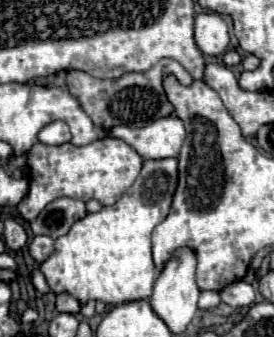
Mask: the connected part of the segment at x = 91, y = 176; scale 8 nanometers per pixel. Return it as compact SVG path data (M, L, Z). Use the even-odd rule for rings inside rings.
M104 137L86 147L76 147L72 143L64 143L58 147L50 147L44 143L36 143L28 151L28 169L30 169L30 191L22 203L18 203L20 215L32 223L38 213L58 197L74 197L74 199L96 199L102 205L114 205L118 197L136 181L142 169L142 157L126 145L122 139Z

